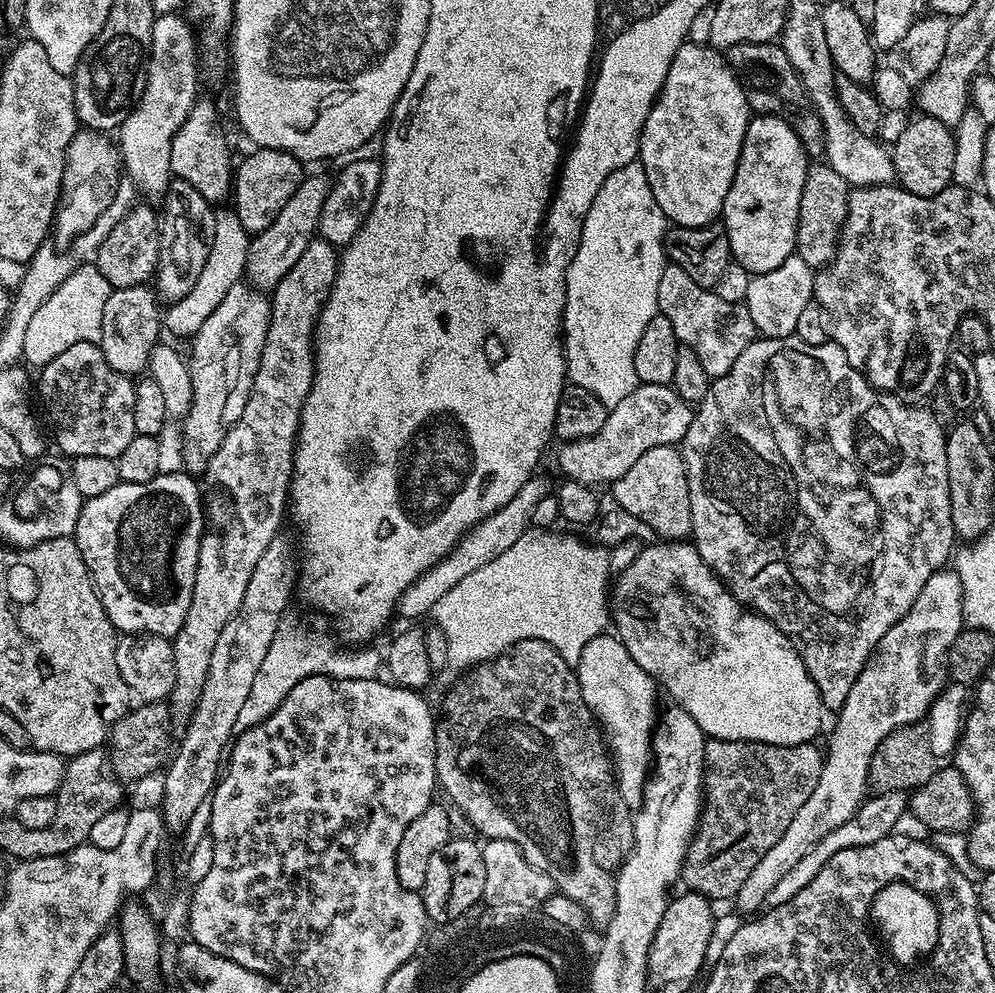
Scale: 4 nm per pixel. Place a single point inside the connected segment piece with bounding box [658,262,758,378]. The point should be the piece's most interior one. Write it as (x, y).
(713, 329)

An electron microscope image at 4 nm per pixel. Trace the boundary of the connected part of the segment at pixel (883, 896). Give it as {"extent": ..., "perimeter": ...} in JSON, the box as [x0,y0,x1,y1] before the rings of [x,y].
{"extent":[870,884,940,966],"perimeter":[[[888,884],[874,898],[870,916],[875,927],[876,924],[880,927],[881,934],[888,936],[891,959],[901,966],[923,961],[940,941],[940,913],[936,910],[936,901],[909,884]]]}

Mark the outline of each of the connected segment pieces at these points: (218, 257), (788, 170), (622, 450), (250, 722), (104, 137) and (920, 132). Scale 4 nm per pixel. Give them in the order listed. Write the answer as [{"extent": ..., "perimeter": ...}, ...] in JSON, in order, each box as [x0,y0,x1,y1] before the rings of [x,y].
[{"extent":[162,206,251,338],"perimeter":[[[228,206],[219,207],[216,213],[216,229],[214,241],[208,255],[208,261],[198,282],[184,298],[167,307],[163,315],[162,322],[165,329],[176,336],[190,338],[194,336],[202,323],[206,322],[215,307],[226,298],[226,293],[232,286],[241,283],[247,271],[248,250],[251,244],[250,234],[238,221],[235,209]]]},{"extent":[722,114,809,274],"perimeter":[[[759,114],[749,119],[734,182],[730,186],[730,194],[726,194],[722,213],[722,225],[729,238],[731,259],[743,266],[749,274],[774,270],[795,253],[798,206],[802,202],[802,190],[806,186],[809,167],[808,153],[805,152],[796,131],[785,120]]]},{"extent":[556,383,693,486],"perimeter":[[[637,383],[636,389],[626,394],[622,402],[607,409],[607,416],[598,433],[559,445],[560,449],[556,452],[559,475],[583,484],[610,486],[622,478],[622,474],[626,474],[626,470],[630,470],[630,466],[634,466],[646,450],[667,444],[679,445],[686,430],[690,430],[693,415],[693,405],[683,400],[669,385]]]},{"extent":[233,627,382,735],"perimeter":[[[283,627],[277,632],[270,650],[258,668],[257,677],[250,686],[249,697],[246,698],[241,712],[237,715],[237,721],[234,722],[233,735],[240,735],[254,725],[263,723],[285,700],[286,694],[307,677],[330,676],[339,680],[375,679],[382,666],[382,656],[379,651],[368,647],[372,646],[350,650],[354,652],[335,652],[333,642],[320,632]]]},{"extent":[52,129,122,246],"perimeter":[[[91,129],[77,131],[67,148],[60,198],[53,216],[52,236],[60,246],[71,245],[105,212],[122,179],[122,161],[117,145],[107,133]]]},{"extent":[890,115,956,196],"perimeter":[[[917,115],[917,120],[912,120],[896,136],[896,145],[891,145],[890,151],[896,180],[899,187],[904,188],[915,196],[933,196],[942,190],[946,190],[952,184],[954,174],[954,142],[956,137],[953,129],[939,121],[937,117],[927,115]]]}]

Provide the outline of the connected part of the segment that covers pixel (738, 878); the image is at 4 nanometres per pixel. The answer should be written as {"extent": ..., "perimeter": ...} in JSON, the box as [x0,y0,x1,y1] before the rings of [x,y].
{"extent":[690,740,824,902],"perimeter":[[[713,740],[704,745],[704,799],[700,809],[700,823],[692,835],[690,868],[692,864],[691,891],[700,892],[713,902],[731,901],[738,894],[742,882],[750,878],[750,870],[758,866],[762,854],[782,838],[790,818],[798,814],[798,809],[818,786],[822,774],[824,757],[815,743],[778,746],[763,744],[753,740]]]}

